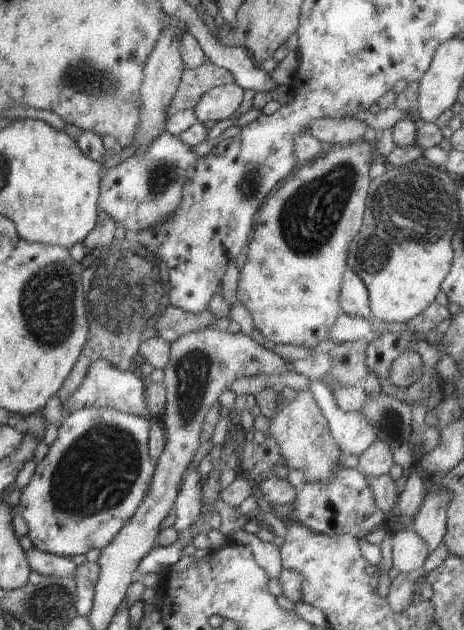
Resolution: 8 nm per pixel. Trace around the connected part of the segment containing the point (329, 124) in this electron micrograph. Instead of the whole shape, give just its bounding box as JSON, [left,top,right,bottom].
[307,116,367,147]

